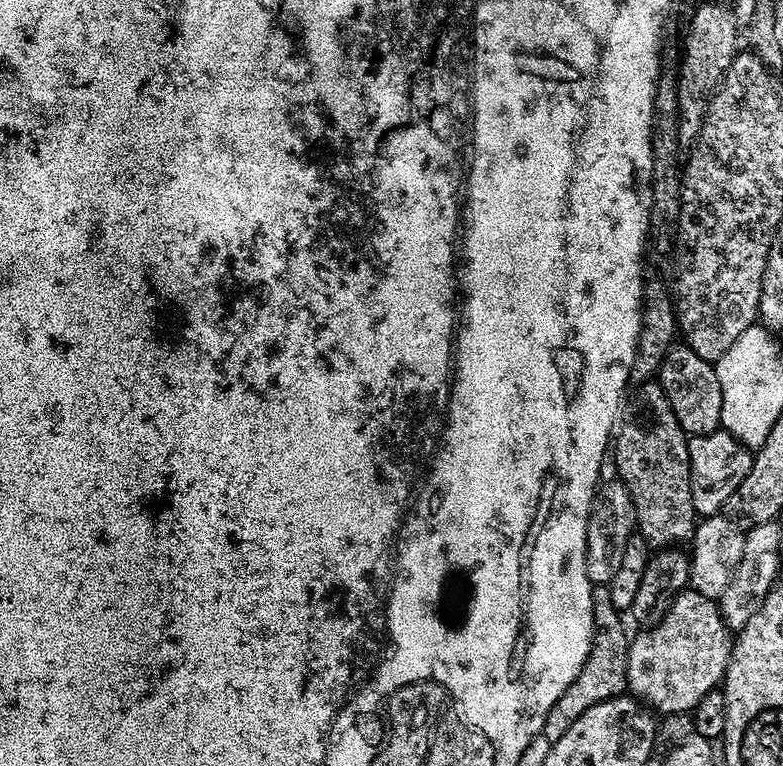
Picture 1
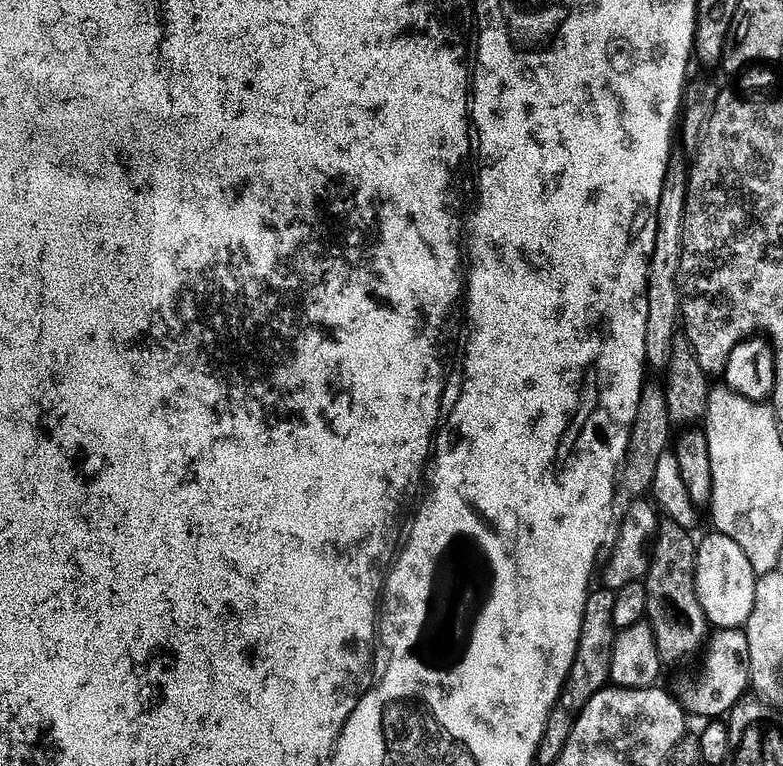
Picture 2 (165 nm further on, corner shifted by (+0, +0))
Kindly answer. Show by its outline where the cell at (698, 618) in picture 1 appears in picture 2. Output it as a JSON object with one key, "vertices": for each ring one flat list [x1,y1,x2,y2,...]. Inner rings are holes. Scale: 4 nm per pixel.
{"vertices":[[739,628,713,631,703,649,704,673,685,690,682,703,693,717,724,718,749,695,751,685,750,645,747,634]]}

